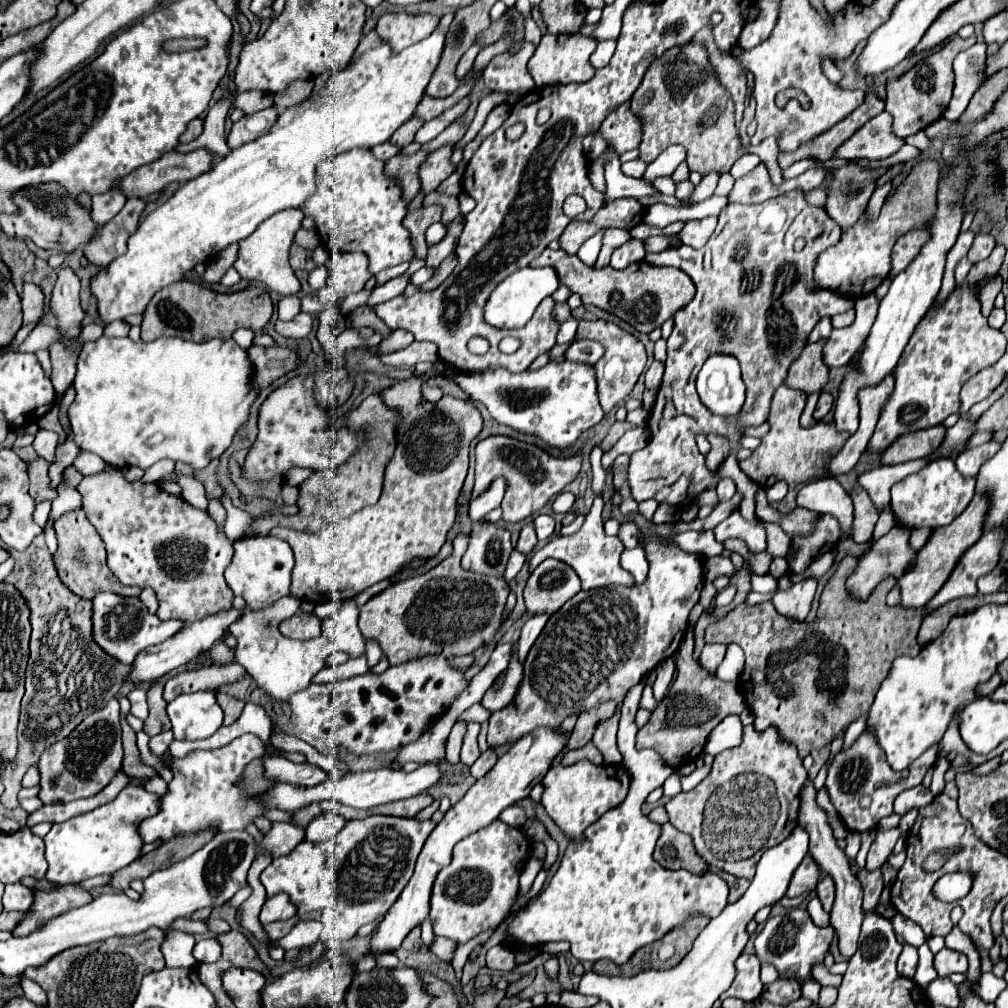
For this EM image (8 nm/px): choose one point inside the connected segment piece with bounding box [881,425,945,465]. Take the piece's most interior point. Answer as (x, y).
(920, 444)

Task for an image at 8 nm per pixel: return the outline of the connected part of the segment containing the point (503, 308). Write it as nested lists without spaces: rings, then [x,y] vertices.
[[[523,267],[519,271],[515,271],[513,275],[509,275],[507,279],[503,279],[495,291],[491,293],[491,297],[485,303],[485,311],[483,311],[483,319],[485,323],[489,323],[491,327],[499,327],[499,329],[519,329],[525,327],[525,323],[533,317],[537,305],[553,295],[559,287],[559,279],[555,275],[553,267]]]

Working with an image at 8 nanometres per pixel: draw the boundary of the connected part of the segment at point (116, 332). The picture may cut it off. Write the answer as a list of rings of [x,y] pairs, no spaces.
[[[115,321],[105,327],[107,337],[127,337],[127,333],[129,333],[129,325],[125,321]]]

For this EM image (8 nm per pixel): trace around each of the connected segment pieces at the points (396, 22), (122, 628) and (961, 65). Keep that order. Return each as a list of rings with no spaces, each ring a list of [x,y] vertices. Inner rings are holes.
[[[385,13],[377,23],[377,33],[391,43],[393,51],[401,51],[429,37],[439,21],[441,15],[431,13]]]
[[[97,593],[93,599],[93,639],[103,647],[111,657],[121,663],[131,665],[143,649],[159,645],[165,639],[173,637],[183,627],[183,621],[171,619],[161,621],[157,615],[151,615],[147,607],[137,597],[119,597],[115,593]]]
[[[975,43],[973,47],[961,51],[955,57],[953,62],[955,86],[951,103],[949,103],[947,111],[943,113],[945,119],[957,121],[963,115],[969,99],[973,97],[977,87],[983,83],[981,67],[985,63],[985,57],[987,57],[987,43]]]

